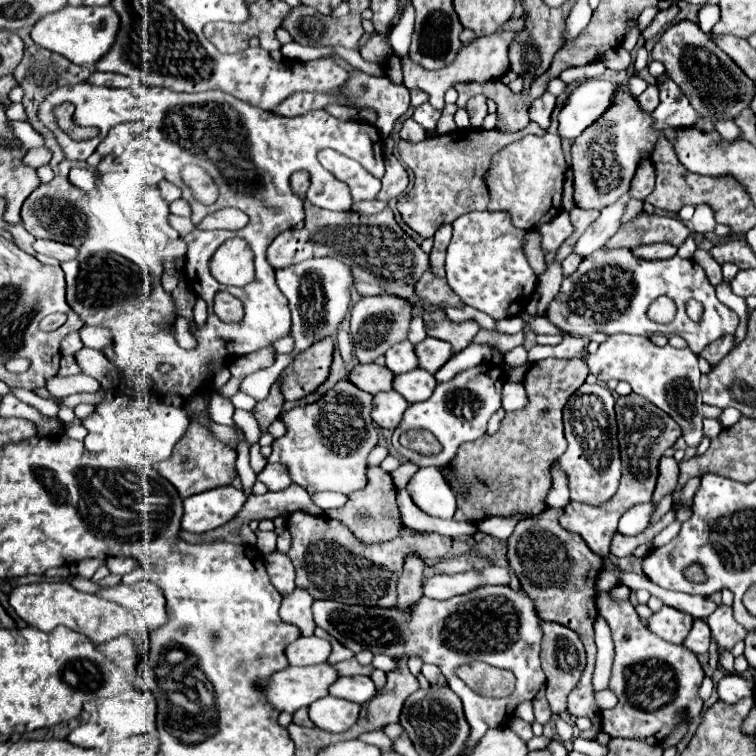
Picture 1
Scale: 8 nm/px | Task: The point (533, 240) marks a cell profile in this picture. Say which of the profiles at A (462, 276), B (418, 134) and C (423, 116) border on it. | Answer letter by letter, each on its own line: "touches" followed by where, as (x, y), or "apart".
A: touches (527, 257)
B: apart
C: apart

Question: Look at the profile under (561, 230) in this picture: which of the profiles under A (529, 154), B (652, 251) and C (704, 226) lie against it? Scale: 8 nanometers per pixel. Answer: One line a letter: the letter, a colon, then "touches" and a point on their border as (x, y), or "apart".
A: touches (549, 220)
B: apart
C: apart

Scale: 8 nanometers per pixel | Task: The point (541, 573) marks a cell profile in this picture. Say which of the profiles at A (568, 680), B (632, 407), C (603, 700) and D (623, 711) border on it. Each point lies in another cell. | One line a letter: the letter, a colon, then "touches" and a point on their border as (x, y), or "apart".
A: touches (584, 648)
B: touches (580, 536)
C: touches (596, 703)
D: touches (596, 604)

